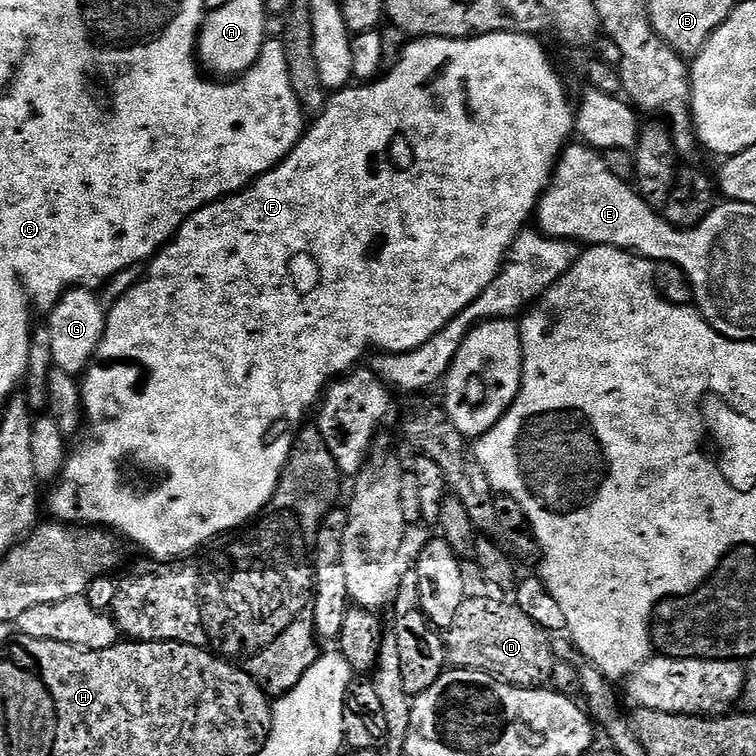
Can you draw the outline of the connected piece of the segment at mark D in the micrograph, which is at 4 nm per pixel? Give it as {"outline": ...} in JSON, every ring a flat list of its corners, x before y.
{"outline":[[492,596,466,599,454,624,446,631,448,664,475,672,489,672,516,688,542,688,550,681,558,661,549,633,539,628,514,602,495,600]]}

